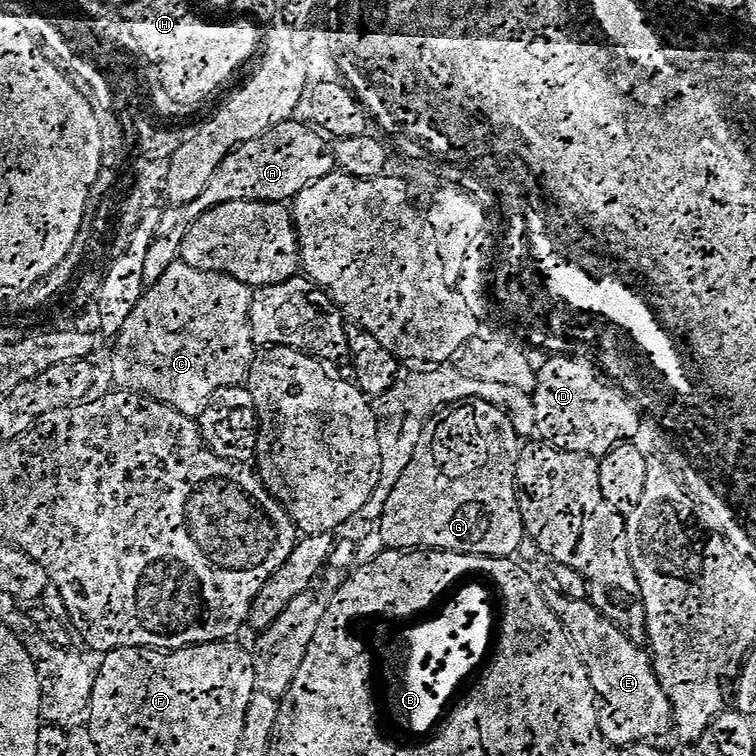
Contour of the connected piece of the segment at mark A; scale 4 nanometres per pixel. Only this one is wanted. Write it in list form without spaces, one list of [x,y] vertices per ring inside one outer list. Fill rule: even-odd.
[[[293,118],[287,123],[272,127],[264,135],[233,149],[210,178],[201,196],[196,201],[179,205],[175,209],[177,222],[181,226],[187,226],[197,216],[231,200],[288,202],[303,188],[309,188],[314,182],[337,171],[336,153],[327,144],[329,141],[311,123],[299,124],[298,120]]]

